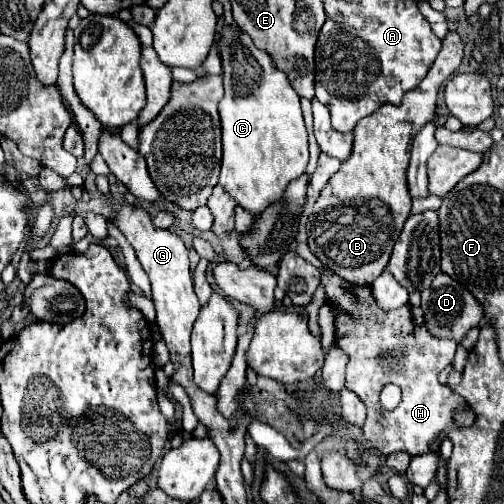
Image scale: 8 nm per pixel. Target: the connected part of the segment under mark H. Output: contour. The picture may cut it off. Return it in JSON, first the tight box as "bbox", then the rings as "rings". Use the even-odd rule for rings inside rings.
{"bbox":[320,267,468,455],"rings":[[[322,267],[320,283],[334,313],[336,345],[348,357],[346,387],[368,407],[368,417],[362,425],[366,441],[380,455],[396,451],[406,451],[410,455],[428,453],[436,433],[454,427],[454,409],[468,405],[450,387],[438,383],[438,373],[452,363],[458,343],[454,343],[454,339],[436,339],[428,333],[426,325],[416,325],[410,305],[390,311],[380,309],[370,287],[358,287],[328,267]],[[388,383],[402,389],[402,401],[394,411],[382,409],[380,405],[380,391]]]}

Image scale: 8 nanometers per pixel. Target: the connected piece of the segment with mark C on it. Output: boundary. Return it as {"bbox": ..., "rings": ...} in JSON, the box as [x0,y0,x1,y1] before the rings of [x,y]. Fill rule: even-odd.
{"bbox":[218,25,308,215],"rings":[[[224,25],[218,41],[222,59],[224,97],[218,105],[222,123],[222,171],[220,185],[252,215],[260,215],[282,197],[286,185],[300,177],[308,165],[308,135],[302,119],[300,97],[288,83],[288,75],[274,67],[266,51],[258,51],[238,25]]]}

